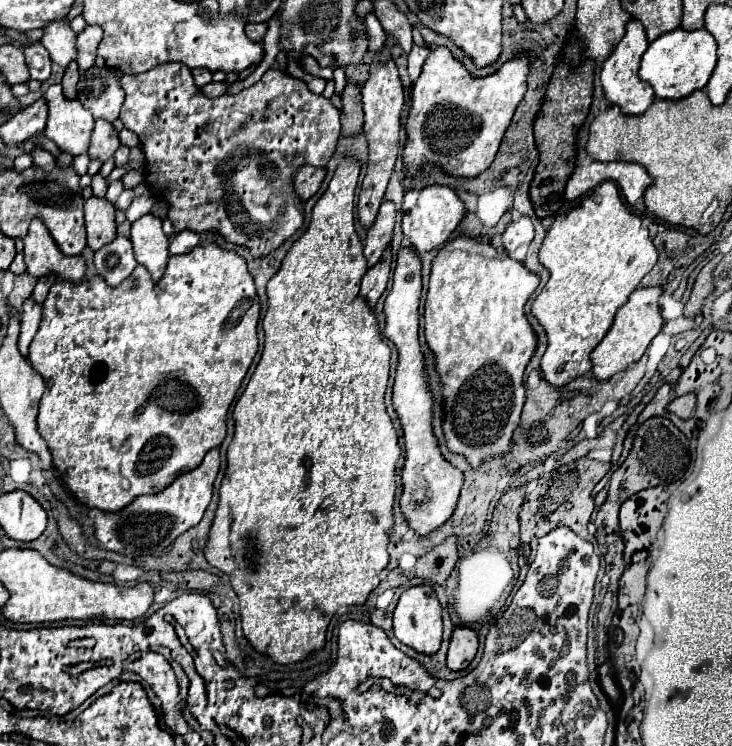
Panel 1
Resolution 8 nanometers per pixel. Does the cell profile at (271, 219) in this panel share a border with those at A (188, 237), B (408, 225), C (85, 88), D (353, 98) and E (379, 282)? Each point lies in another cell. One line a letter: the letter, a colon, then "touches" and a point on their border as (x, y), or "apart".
A: touches (187, 229)
B: apart
C: touches (121, 89)
D: touches (340, 123)
E: apart

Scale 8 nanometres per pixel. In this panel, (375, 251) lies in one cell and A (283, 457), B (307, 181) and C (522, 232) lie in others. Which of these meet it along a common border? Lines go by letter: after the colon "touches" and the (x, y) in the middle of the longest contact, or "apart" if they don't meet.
A: touches (364, 255)
B: apart
C: apart

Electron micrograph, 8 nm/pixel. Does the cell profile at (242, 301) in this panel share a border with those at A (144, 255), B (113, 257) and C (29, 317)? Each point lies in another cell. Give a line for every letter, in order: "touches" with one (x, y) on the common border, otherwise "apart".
A: touches (151, 274)
B: touches (120, 283)
C: touches (37, 330)

